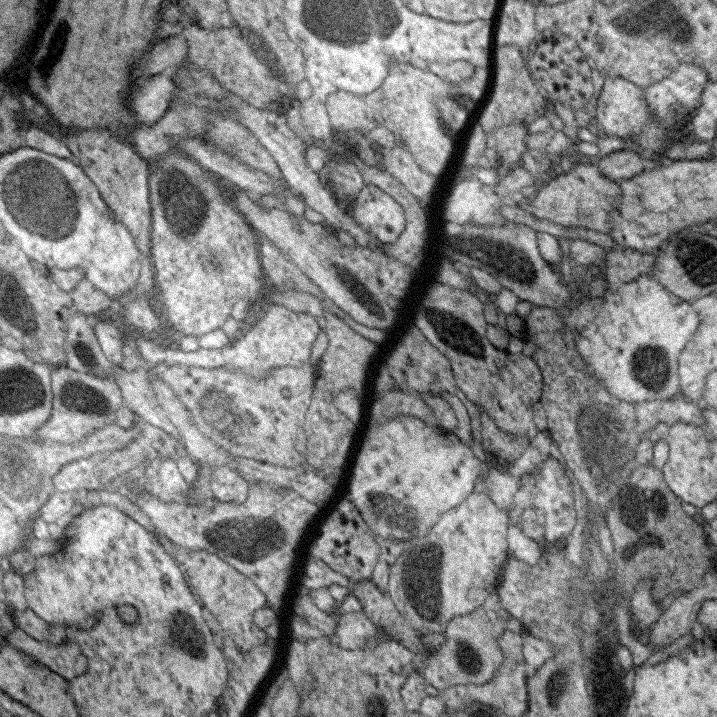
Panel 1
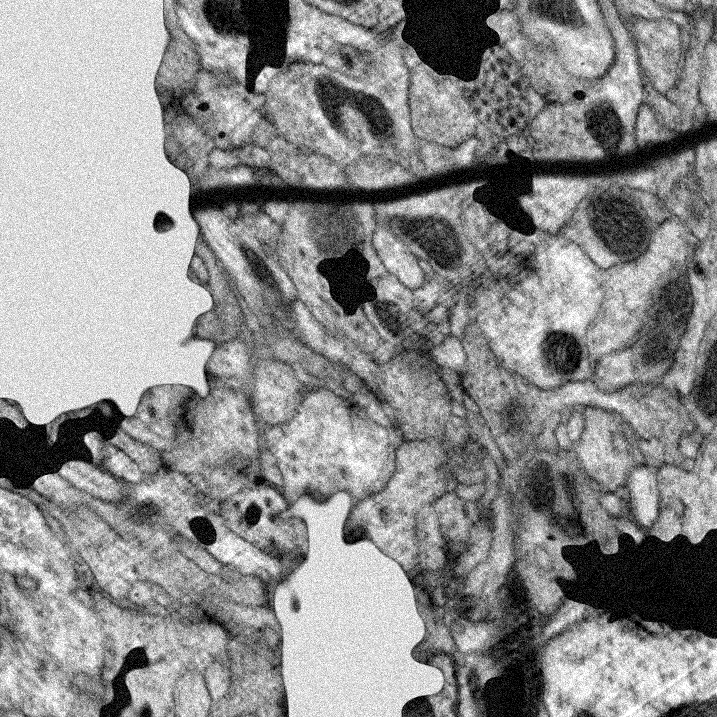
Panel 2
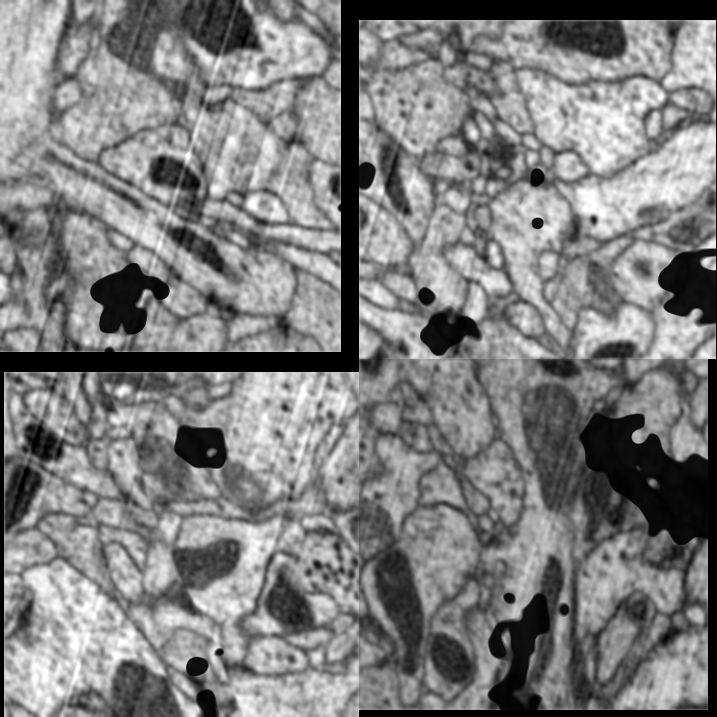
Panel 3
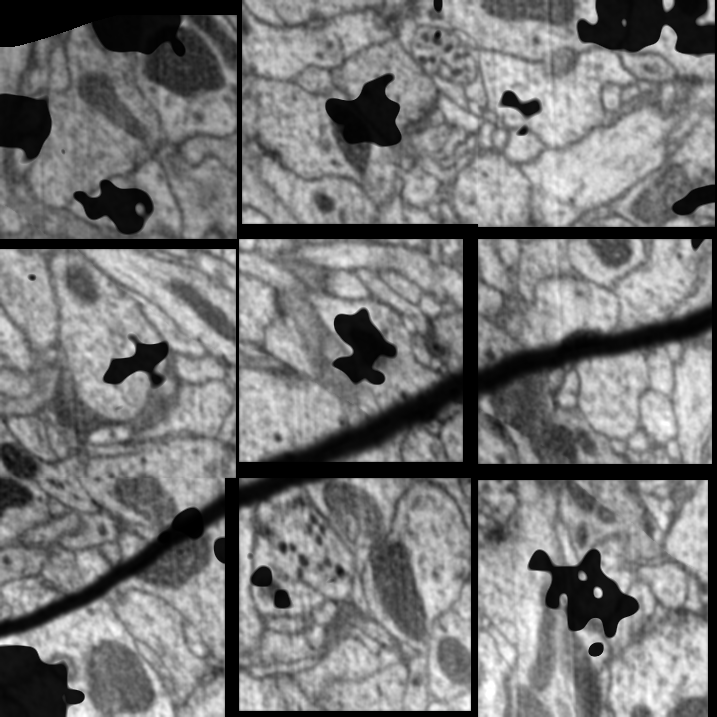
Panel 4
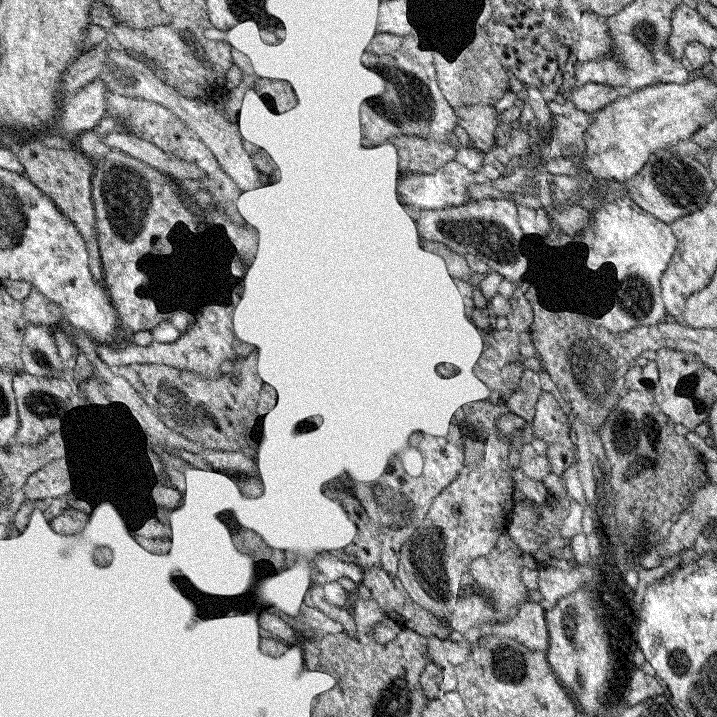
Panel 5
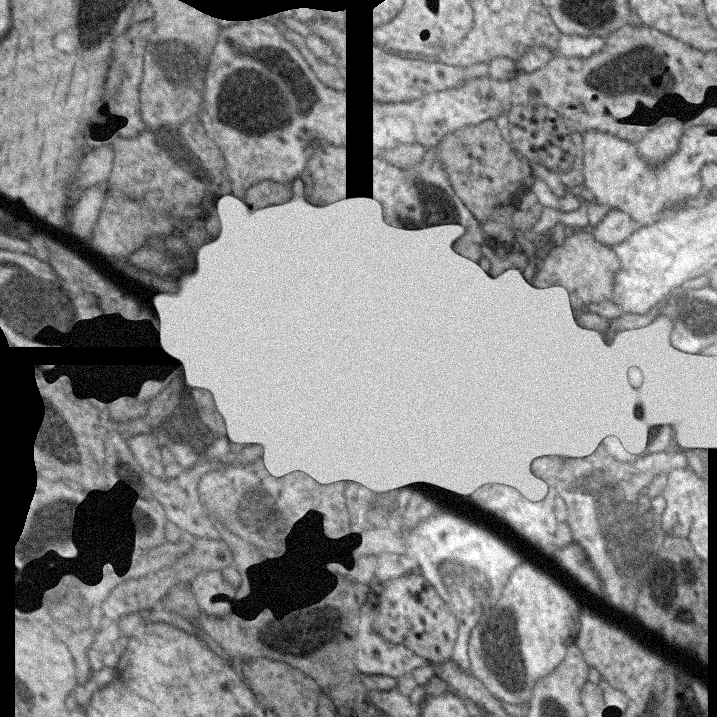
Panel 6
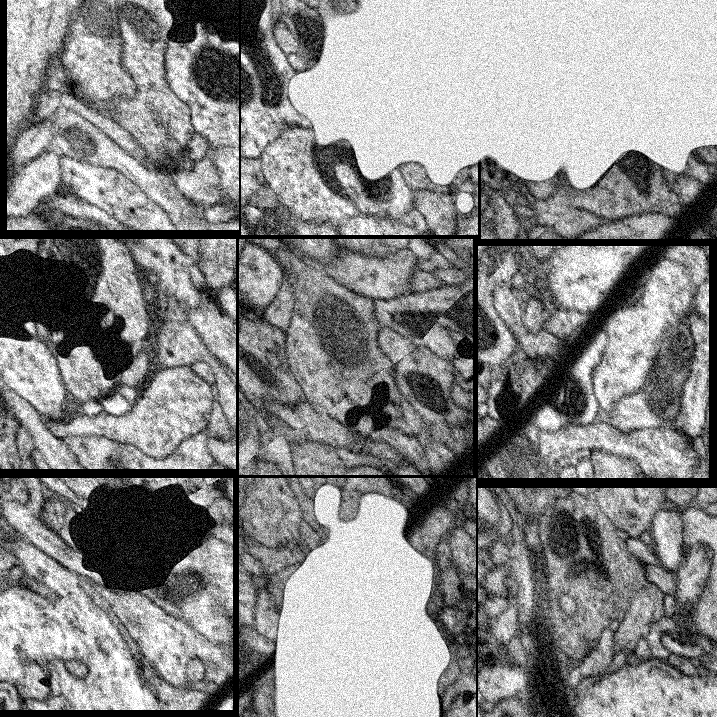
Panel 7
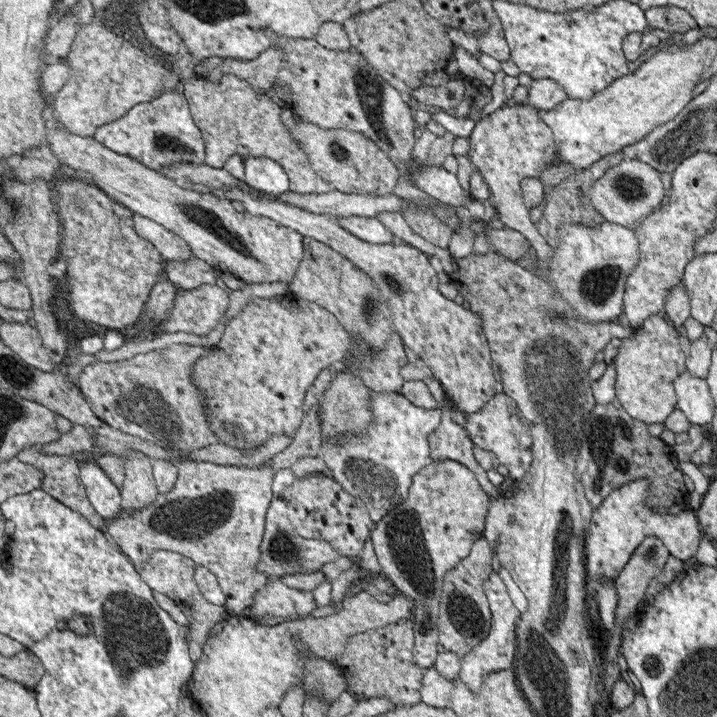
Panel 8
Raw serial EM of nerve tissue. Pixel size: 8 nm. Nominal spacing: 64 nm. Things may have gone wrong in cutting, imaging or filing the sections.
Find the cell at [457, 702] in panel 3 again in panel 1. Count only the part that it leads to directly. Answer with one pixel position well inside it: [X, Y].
[506, 693]

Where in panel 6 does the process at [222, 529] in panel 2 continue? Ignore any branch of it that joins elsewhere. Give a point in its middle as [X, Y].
[375, 656]

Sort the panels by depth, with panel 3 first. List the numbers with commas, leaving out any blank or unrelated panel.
3, 8, 4, 6, 1, 5, 7, 2

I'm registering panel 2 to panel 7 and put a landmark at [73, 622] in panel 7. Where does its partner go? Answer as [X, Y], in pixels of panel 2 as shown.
[28, 543]

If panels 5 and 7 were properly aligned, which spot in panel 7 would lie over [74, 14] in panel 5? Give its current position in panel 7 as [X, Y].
[36, 79]

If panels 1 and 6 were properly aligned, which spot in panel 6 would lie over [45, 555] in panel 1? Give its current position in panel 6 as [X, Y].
[101, 684]

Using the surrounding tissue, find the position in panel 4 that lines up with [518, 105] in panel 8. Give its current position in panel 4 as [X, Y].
[501, 156]

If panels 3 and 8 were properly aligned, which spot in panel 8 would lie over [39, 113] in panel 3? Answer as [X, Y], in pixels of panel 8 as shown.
[38, 94]

